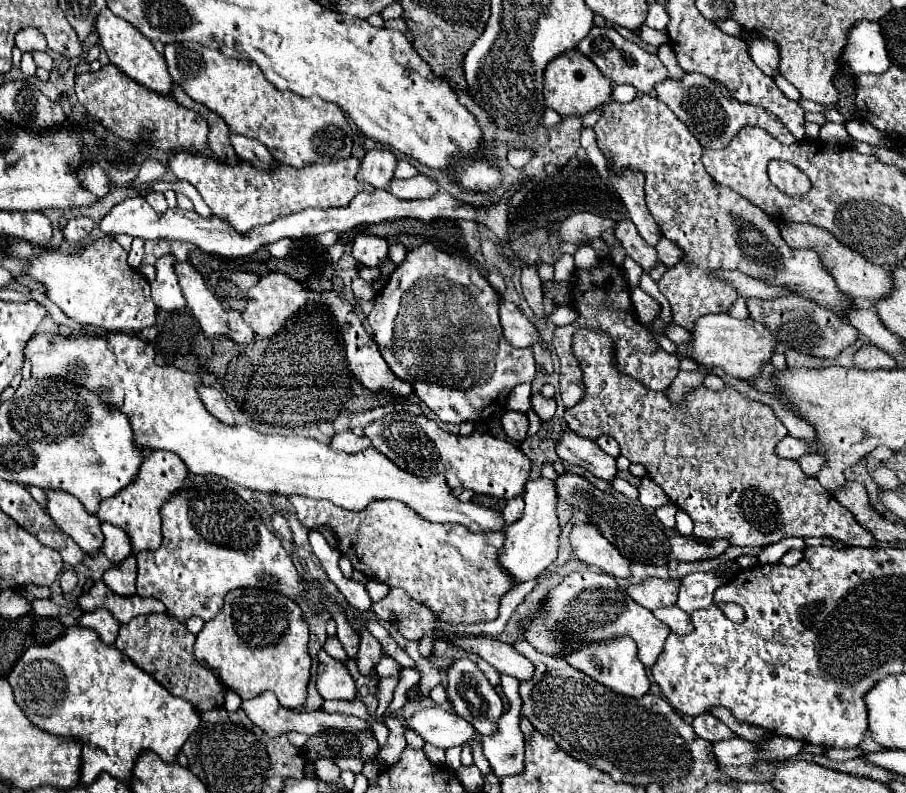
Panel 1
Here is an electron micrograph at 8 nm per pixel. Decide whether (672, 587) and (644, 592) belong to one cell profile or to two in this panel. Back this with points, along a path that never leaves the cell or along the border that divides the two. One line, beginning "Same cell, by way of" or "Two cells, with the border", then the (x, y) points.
Same cell, by way of (658, 588)

